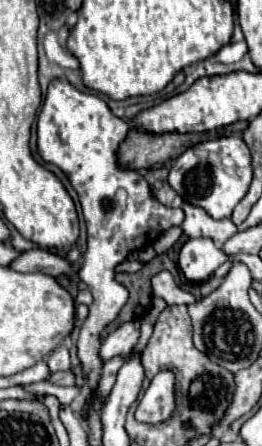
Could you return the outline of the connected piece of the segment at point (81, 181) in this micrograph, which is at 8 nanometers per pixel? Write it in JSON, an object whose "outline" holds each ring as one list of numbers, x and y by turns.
{"outline":[[53,79,49,83,45,103,37,117,37,151,43,161,57,165,67,175,79,195,87,223,87,251,79,277,93,293,93,303,89,305,89,317,83,321,77,347,85,375,95,381,103,365,99,361,99,333,117,317,129,297,127,289,115,281,115,267,129,253,143,249,159,233,183,221,181,209,169,209,151,197,151,189,147,189,147,181,139,173,115,165,115,149,127,137,127,131,129,123,115,117,101,97,77,91,67,79]]}

